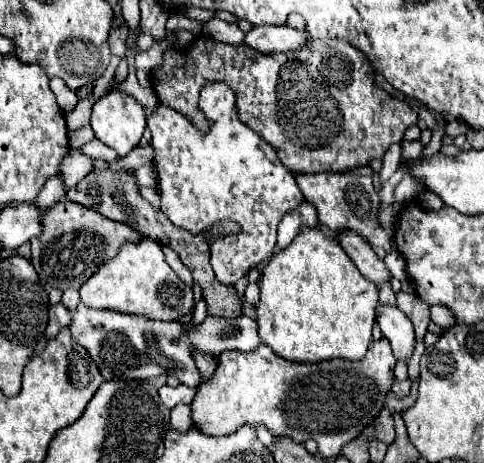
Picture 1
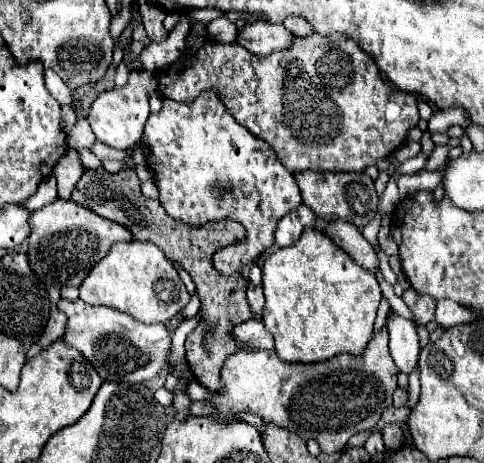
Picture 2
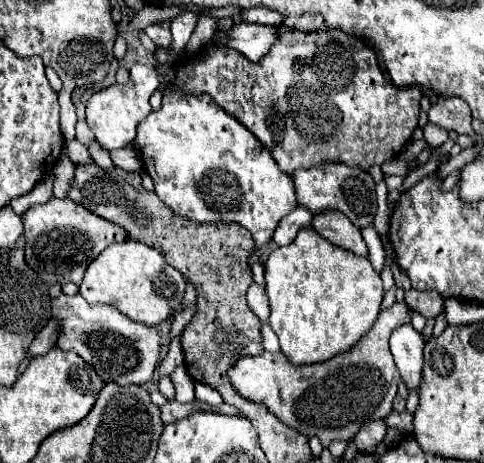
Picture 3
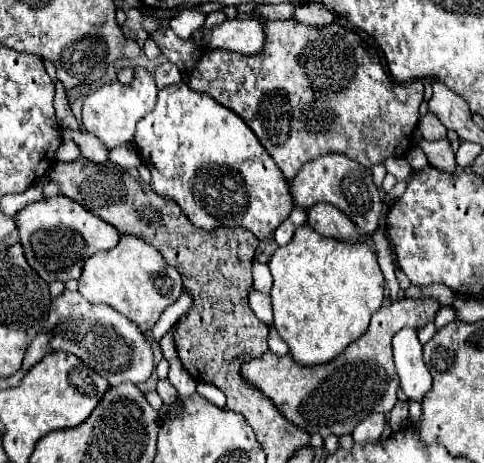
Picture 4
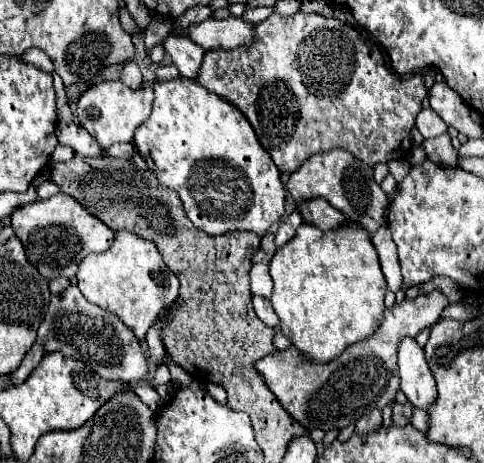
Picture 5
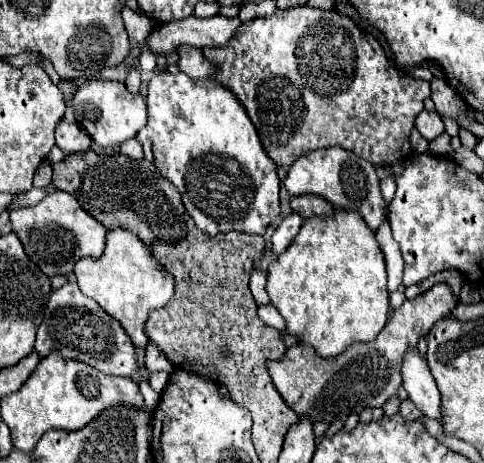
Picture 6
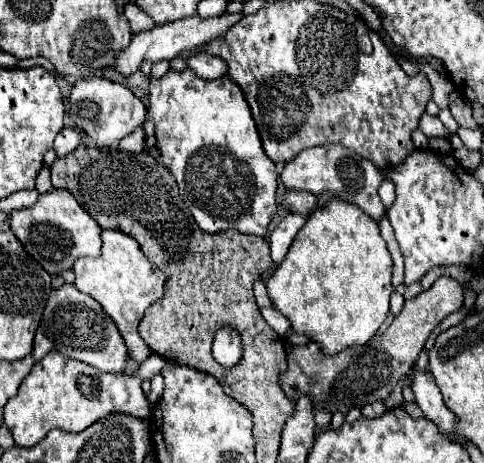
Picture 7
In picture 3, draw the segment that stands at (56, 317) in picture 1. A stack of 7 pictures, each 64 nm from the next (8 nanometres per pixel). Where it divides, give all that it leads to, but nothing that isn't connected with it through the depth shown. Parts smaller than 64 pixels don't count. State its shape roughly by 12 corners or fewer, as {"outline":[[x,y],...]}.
{"outline":[[52,318],[34,338],[30,354],[46,354],[60,336],[60,320]]}

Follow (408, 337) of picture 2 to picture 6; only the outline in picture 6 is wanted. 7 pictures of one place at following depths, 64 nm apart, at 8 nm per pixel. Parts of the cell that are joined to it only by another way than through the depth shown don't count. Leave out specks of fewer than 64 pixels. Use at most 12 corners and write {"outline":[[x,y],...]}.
{"outline":[[418,348],[402,358],[402,386],[440,420],[440,392]]}

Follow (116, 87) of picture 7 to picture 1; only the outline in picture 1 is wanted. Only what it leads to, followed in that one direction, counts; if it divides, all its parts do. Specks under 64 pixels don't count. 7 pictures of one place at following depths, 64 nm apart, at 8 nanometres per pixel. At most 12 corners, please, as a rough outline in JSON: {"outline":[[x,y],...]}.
{"outline":[[110,90],[92,108],[96,138],[128,156],[146,128],[144,106]]}

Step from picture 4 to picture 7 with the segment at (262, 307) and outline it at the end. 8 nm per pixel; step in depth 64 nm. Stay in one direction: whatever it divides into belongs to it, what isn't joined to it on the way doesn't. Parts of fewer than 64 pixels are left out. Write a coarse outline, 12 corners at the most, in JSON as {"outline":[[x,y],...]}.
{"outline":[[274,306],[260,314],[280,336],[288,334],[290,324]]}

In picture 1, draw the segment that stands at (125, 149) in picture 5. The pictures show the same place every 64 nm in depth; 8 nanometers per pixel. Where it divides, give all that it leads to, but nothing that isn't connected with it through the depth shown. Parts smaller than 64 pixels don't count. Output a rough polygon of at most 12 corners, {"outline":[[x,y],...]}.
{"outline":[[97,138],[78,148],[86,156],[114,162],[118,156]]}

